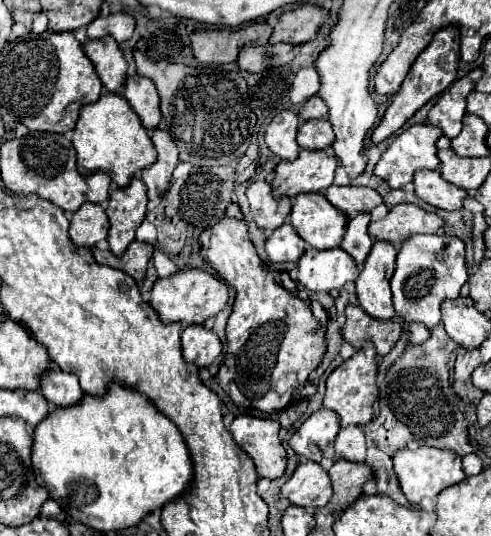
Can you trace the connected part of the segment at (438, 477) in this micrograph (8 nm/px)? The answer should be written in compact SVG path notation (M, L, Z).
M422 446L416 452L406 450L406 448L396 452L394 470L396 470L396 476L400 480L400 488L412 506L418 506L422 498L434 500L444 488L454 486L460 480L464 480L462 458L450 450L438 450L438 448L430 448L430 446Z

